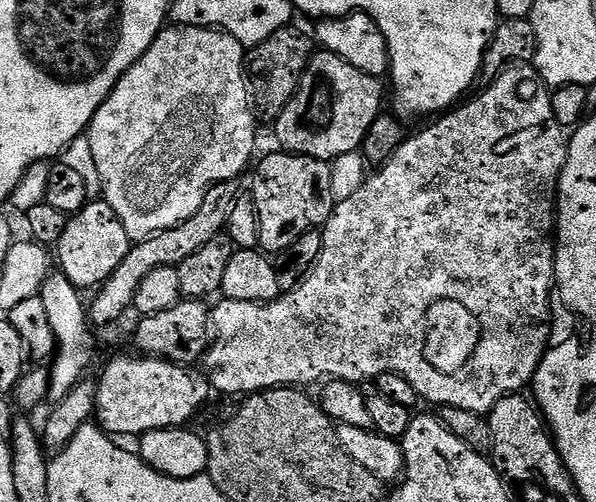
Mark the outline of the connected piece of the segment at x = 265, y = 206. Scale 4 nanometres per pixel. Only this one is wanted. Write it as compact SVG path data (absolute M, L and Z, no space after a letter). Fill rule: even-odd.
M279 153L257 162L250 194L258 209L260 247L268 253L290 249L307 231L323 228L332 216L334 200L330 189L330 166L325 160L305 155Z

